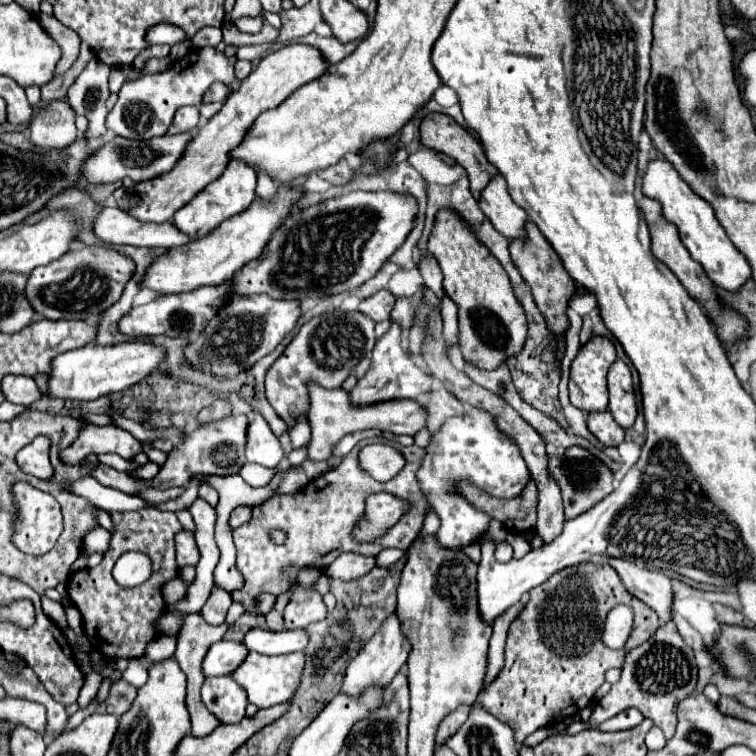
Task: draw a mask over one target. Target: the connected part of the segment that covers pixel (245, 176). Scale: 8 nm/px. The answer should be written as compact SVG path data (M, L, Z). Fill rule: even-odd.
M231 160L223 176L213 180L209 186L205 186L191 202L187 202L183 208L179 208L173 216L175 226L189 234L191 238L203 238L211 230L215 230L223 220L243 212L255 198L255 170L249 164L243 164L243 160Z

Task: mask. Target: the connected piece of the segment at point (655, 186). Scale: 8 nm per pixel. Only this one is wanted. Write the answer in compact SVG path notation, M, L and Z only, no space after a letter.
M657 158L657 160L649 162L647 174L643 178L643 194L661 202L663 216L679 228L681 242L689 250L691 258L703 266L707 278L715 286L719 286L719 288L723 288L727 292L737 292L747 280L751 280L751 266L749 266L749 262L731 244L731 240L727 238L723 226L715 218L713 208L707 202L703 202L685 184L685 180L681 180L681 176L677 174L677 170L665 158Z

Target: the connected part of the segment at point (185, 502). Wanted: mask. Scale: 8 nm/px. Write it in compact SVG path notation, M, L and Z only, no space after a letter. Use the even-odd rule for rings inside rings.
M193 478L193 482L187 486L187 490L185 490L181 496L177 496L177 498L173 498L173 500L169 500L169 502L163 502L163 504L159 504L157 508L161 508L161 510L169 510L169 512L187 510L187 508L195 502L195 498L197 498L197 490L199 490L201 484L205 484L203 478Z

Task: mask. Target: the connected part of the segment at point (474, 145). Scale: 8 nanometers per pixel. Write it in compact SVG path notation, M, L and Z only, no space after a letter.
M429 114L425 116L425 120L421 122L421 144L431 148L431 150L437 150L449 158L453 158L457 164L461 164L467 174L469 174L469 184L471 184L471 194L475 194L475 200L479 200L481 196L481 190L489 184L489 180L499 174L495 166L491 166L491 162L485 158L485 152L481 148L481 144L465 130L461 128L451 116L445 116L445 114Z

